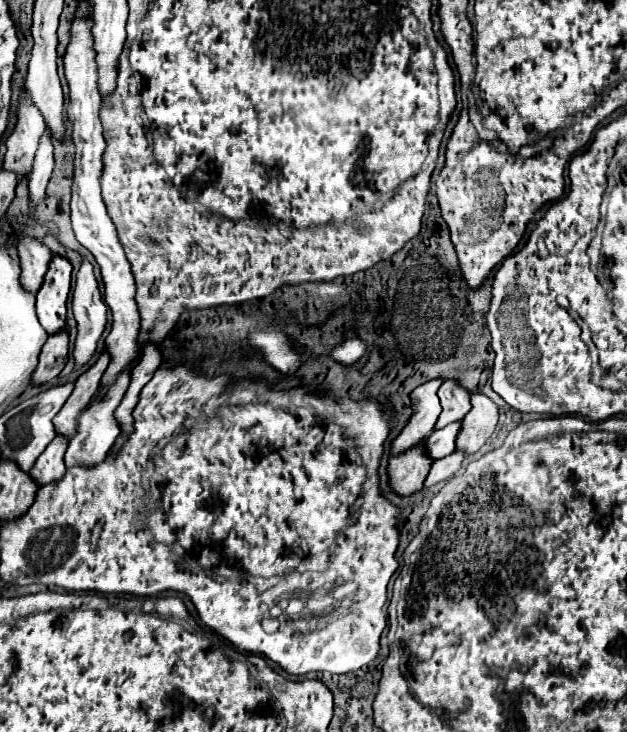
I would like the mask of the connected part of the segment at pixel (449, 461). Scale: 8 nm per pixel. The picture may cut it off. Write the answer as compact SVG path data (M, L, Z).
M452 452L450 456L432 462L432 468L430 468L430 474L428 474L424 486L430 488L430 486L434 486L434 484L438 484L438 482L448 480L450 476L454 476L456 470L460 468L462 460L464 460L464 454L462 452Z

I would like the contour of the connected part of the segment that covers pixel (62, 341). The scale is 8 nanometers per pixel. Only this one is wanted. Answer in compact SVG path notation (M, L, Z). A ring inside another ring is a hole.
M60 332L56 336L50 336L40 352L38 366L32 372L32 384L40 386L56 378L66 364L66 356L68 356L68 334Z

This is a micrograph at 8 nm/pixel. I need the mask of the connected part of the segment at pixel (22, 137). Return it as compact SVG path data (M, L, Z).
M24 90L22 102L18 106L18 122L14 132L6 140L6 158L4 168L14 172L18 180L30 178L32 162L38 150L40 136L44 134L44 118L36 108L32 108L32 100L28 100L28 92Z

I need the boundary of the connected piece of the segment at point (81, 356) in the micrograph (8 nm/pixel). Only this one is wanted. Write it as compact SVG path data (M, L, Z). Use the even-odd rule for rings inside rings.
M88 260L82 262L82 268L76 276L72 312L78 324L78 336L72 350L74 370L78 370L94 358L98 342L106 330L106 306L100 298L94 268Z

